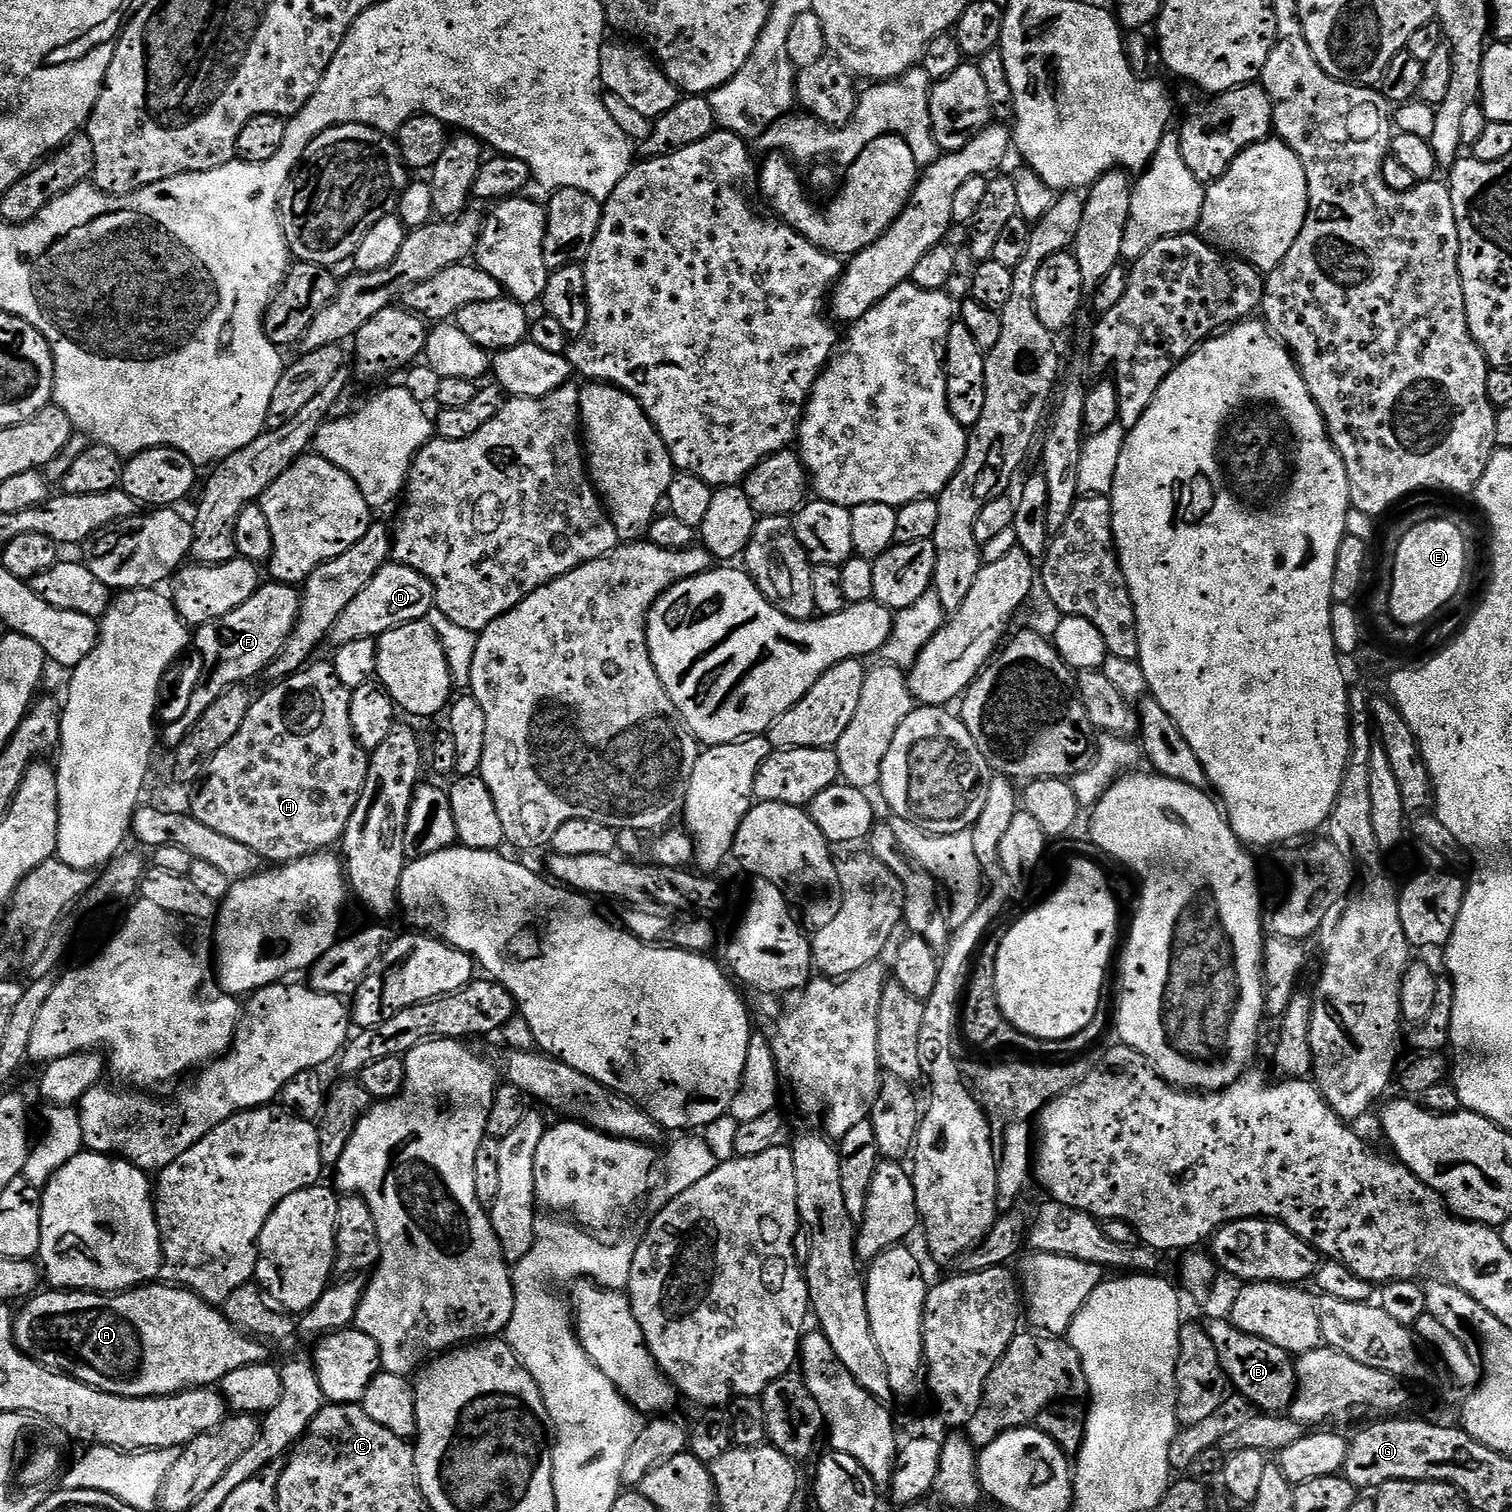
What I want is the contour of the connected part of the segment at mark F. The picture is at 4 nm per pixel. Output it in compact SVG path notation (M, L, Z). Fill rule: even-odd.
M264 582L246 602L231 608L217 623L199 625L194 632L194 652L196 648L204 663L204 677L197 682L180 720L174 721L165 732L163 729L163 743L165 740L169 749L176 748L223 692L247 685L247 680L254 679L259 672L261 675L286 646L299 613L300 592L293 585Z

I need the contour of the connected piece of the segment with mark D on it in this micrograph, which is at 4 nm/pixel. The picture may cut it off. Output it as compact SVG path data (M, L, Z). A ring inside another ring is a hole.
M389 562L370 578L366 590L342 610L338 622L333 626L330 640L339 646L355 640L370 640L385 636L398 626L406 626L415 620L423 620L434 608L434 589L426 577L413 568L407 568L395 562Z

